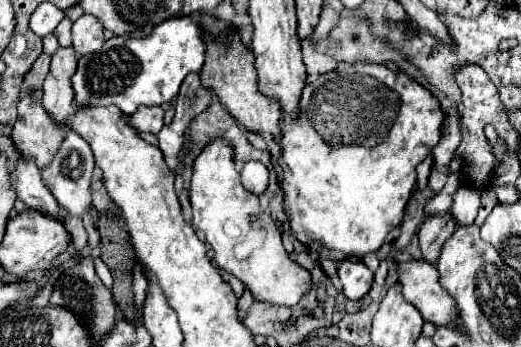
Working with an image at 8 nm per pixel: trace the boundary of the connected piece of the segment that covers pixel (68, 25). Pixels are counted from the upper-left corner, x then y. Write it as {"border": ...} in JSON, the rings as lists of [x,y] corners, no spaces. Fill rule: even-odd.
{"border":[[[64,18],[64,20],[62,20],[58,26],[56,26],[56,30],[54,30],[54,36],[58,38],[60,46],[70,46],[70,44],[72,44],[70,30],[72,30],[72,22],[70,22],[68,18]]]}

